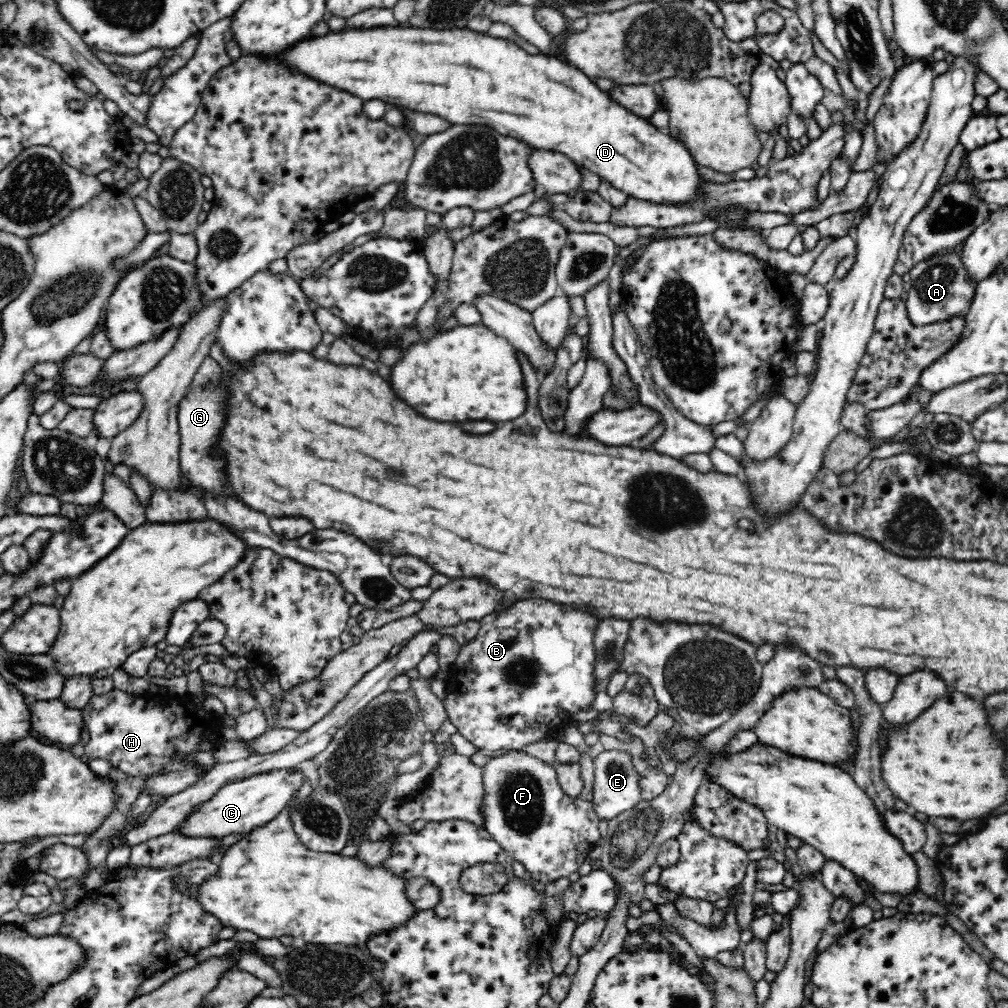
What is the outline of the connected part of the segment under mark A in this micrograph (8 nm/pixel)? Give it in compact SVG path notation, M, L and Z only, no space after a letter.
M962 241L952 247L952 250L940 256L932 256L910 269L912 286L907 292L905 305L908 316L915 326L934 324L934 322L950 319L952 316L965 316L968 312L978 282L970 279L970 273L962 263L964 244L965 242Z

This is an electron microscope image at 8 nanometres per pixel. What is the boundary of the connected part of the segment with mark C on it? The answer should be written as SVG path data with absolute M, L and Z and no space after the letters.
M282 768L226 784L198 810L194 810L182 824L179 824L177 832L190 838L198 838L198 836L224 838L230 834L249 833L274 820L288 808L288 802L292 800L292 796L296 796L304 782L304 777L299 768Z

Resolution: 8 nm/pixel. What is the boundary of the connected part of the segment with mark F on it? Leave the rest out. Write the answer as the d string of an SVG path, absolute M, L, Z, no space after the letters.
M510 750L502 756L492 756L481 768L483 797L480 811L484 815L483 828L490 836L510 854L514 860L524 864L534 884L537 880L546 884L557 878L568 877L576 872L584 861L588 861L589 853L600 842L598 831L599 817L592 803L572 798L561 789L555 763L544 763L524 750Z

